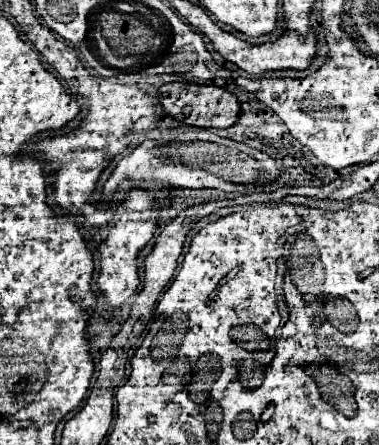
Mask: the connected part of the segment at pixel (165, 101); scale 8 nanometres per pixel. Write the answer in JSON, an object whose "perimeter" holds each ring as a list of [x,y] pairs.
{"perimeter":[[[172,82],[164,84],[160,88],[160,100],[164,110],[174,116],[176,120],[188,124],[188,126],[200,126],[200,128],[230,128],[236,124],[240,116],[240,102],[234,94],[230,94],[224,88],[218,86],[200,86],[200,84],[184,84],[184,82]]]}

